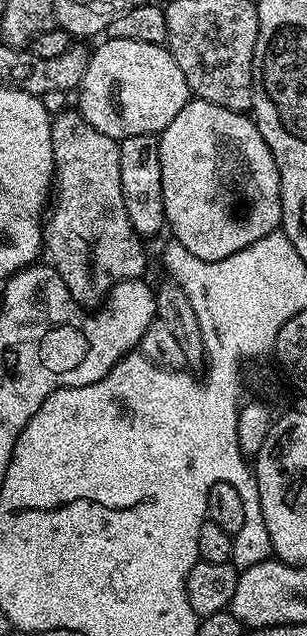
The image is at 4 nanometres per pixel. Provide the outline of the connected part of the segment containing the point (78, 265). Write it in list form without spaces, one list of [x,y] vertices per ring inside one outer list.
[[[77,109],[55,114],[50,121],[50,136],[54,181],[52,206],[42,229],[44,255],[50,258],[49,266],[60,273],[64,285],[68,285],[72,298],[81,307],[94,309],[110,290],[111,294],[129,279],[147,274],[143,240],[135,235],[132,221],[128,221],[128,209],[124,209],[119,140],[104,137],[100,129],[88,125]]]

